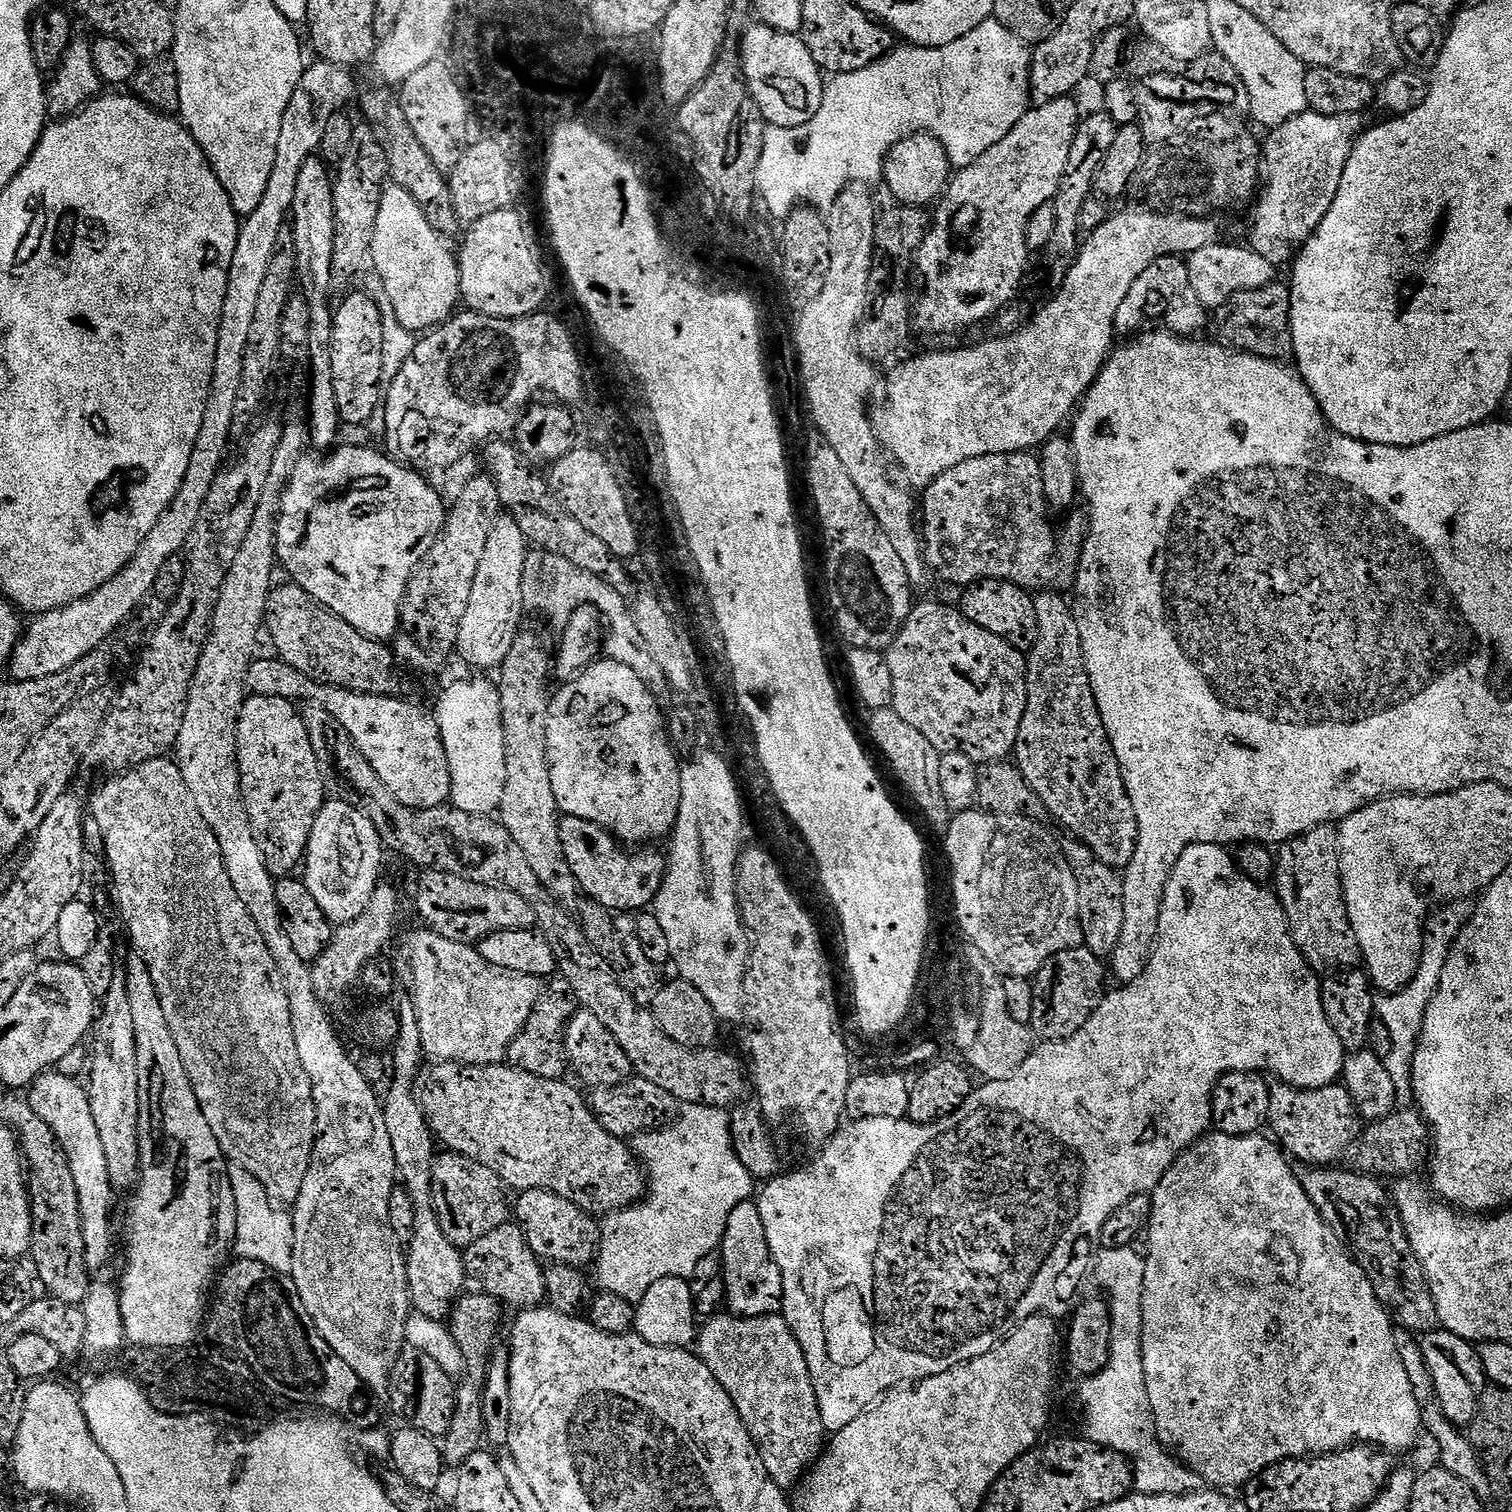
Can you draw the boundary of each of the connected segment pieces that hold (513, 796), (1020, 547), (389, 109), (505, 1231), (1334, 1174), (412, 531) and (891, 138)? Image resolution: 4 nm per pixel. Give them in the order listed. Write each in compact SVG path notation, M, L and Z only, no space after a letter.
M522 630L514 638L514 646L500 664L498 669L498 687L501 694L502 722L505 730L505 764L506 782L502 792L502 800L498 809L499 823L504 825L510 838L518 842L522 854L526 854L526 862L538 874L538 882L557 902L575 901L578 896L578 885L570 866L566 862L566 854L560 841L560 822L562 813L556 807L554 786L550 786L550 770L548 769L548 751L546 750L546 718L548 717L548 676L550 680L550 652L540 645L534 633Z
M1007 452L970 458L970 462L946 470L925 488L928 489L924 492L924 506L922 502L922 540L926 545L923 556L936 576L959 586L971 586L982 580L1005 580L1025 590L1041 586L1048 590L1065 590L1075 585L1080 552L1084 548L1086 520L1083 515L1069 515L1064 529L1056 536L1048 521L1050 509L1044 501L1042 470L1035 455Z
M368 92L359 97L360 108L368 120L384 120L384 140L388 143L388 156L386 152L386 172L392 175L391 183L406 191L418 202L422 214L426 214L426 222L441 237L449 238L462 228L462 221L456 215L452 201L452 186L449 177L432 161L430 154L418 142L414 130L406 122L406 114L400 109L399 99L388 92Z
M509 1222L498 1226L498 1230L490 1230L490 1234L478 1238L478 1242L465 1247L464 1271L469 1277L477 1280L479 1287L487 1295L500 1301L501 1305L508 1304L515 1310L539 1308L546 1300L546 1282L544 1281L545 1265L540 1257L534 1254L530 1242L526 1242L526 1234L520 1225Z
M1307 1166L1301 1176L1302 1186L1308 1192L1312 1202L1315 1202L1322 1216L1330 1223L1334 1232L1340 1232L1340 1236L1346 1239L1346 1243L1357 1254L1357 1263L1369 1278L1371 1286L1374 1287L1375 1296L1394 1315L1395 1323L1399 1327L1402 1325L1416 1332L1415 1334L1433 1331L1439 1325L1433 1294L1429 1288L1428 1279L1425 1277L1425 1270L1413 1253L1409 1236L1405 1234L1405 1221L1402 1220L1400 1212L1393 1204L1387 1187L1384 1188L1381 1185L1383 1183L1369 1173L1359 1173L1348 1168L1338 1169Z
M348 444L345 448L337 447L325 460L319 460L316 454L305 454L294 466L292 476L288 480L287 486L278 501L278 515L276 516L276 559L279 567L285 568L289 572L291 579L301 588L306 590L323 606L338 618L342 618L354 630L358 630L371 640L388 642L395 637L396 629L400 627L400 602L403 592L408 588L408 583L412 577L412 571L426 558L430 546L440 536L440 531L444 529L444 518L446 515L446 502L423 480L419 471L397 462L391 455L383 451L375 452L372 448L359 448L356 444Z
M989 18L982 21L974 30L970 30L970 34L966 34L962 38L958 38L958 42L950 42L941 48L917 48L915 46L900 46L888 53L888 55L875 60L870 66L866 66L862 70L854 70L853 72L842 72L833 75L831 79L825 83L824 97L822 98L822 106L818 106L818 114L814 114L814 118L810 118L808 124L802 126L794 126L793 128L774 128L765 127L764 142L780 142L782 150L788 150L788 168L796 168L798 176L794 178L794 182L802 180L802 186L810 188L814 184L814 192L822 192L820 196L824 196L824 192L842 192L849 186L855 185L857 181L864 182L869 176L872 180L880 180L883 170L885 156L888 155L890 148L894 147L905 136L912 136L916 133L923 133L930 130L931 136L940 140L951 167L956 170L969 168L976 159L982 154L986 154L986 150L990 150L990 146L994 146L998 142L1002 142L1002 138L1006 138L1006 134L1010 134L1010 130L1014 130L1014 126L1020 121L1025 112L1030 108L1030 48L1024 41L1020 40L1014 34L1010 34L1010 30L1006 30L1006 26L1002 26L995 18Z

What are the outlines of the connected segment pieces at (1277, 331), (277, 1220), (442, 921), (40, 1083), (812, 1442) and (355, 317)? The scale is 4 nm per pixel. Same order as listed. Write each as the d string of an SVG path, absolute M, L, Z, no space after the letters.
M1273 282L1258 290L1235 292L1218 310L1220 336L1229 349L1284 362L1292 356L1292 294L1287 283Z
M232 1164L228 1176L232 1180L232 1193L236 1203L235 1255L241 1260L262 1262L275 1272L291 1273L294 1254L291 1215L283 1207L277 1206L264 1188L264 1184L255 1180L246 1170L242 1170L242 1166Z
M424 870L419 875L416 908L420 911L421 918L428 923L425 925L442 938L450 938L459 944L475 945L495 932L536 928L536 915L530 902L508 888L470 882L466 878L435 870Z
M49 1070L29 1084L26 1099L34 1114L50 1126L55 1137L62 1143L78 1191L86 1266L89 1273L97 1274L96 1272L107 1264L112 1252L110 1214L116 1190L112 1187L109 1167L106 1166L106 1154L103 1153L98 1126L94 1125L87 1087L73 1076L62 1075L57 1070Z
M717 1314L698 1332L698 1355L718 1378L718 1382L730 1394L746 1430L751 1434L762 1462L779 1488L788 1490L800 1483L805 1472L820 1459L826 1444L822 1414L818 1410L818 1398L814 1382L810 1378L808 1363L802 1346L794 1338L783 1315L733 1316Z
M352 292L340 305L335 305L332 317L332 369L334 370L334 399L338 402L338 414L345 425L364 424L372 415L377 415L378 409L382 404L382 384L380 379L384 376L384 316L380 313L380 308L364 292Z

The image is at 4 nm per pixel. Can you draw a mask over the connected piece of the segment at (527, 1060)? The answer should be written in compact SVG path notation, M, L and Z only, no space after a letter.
M563 978L549 979L543 985L538 1002L534 1006L534 1010L530 1014L526 1026L516 1035L514 1042L508 1048L507 1063L511 1067L522 1070L526 1074L534 1074L538 1078L564 1080L566 1076L564 1071L569 1071L570 1068L568 1053L564 1051L564 1036L568 1033L568 1024L572 1021L572 1017L576 1015L577 1011L578 1001L574 994L574 986L570 986L570 982L566 982Z

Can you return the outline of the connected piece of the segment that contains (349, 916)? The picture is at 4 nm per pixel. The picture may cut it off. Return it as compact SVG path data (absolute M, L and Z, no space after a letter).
M332 798L325 803L312 827L306 863L302 868L302 879L310 894L314 894L314 902L322 906L322 914L326 914L333 926L354 922L354 918L358 918L362 910L366 910L377 884L381 883L380 867L384 864L384 856L386 857L386 849L380 843L378 830L374 830L374 822L370 822L366 814L362 814L345 800Z

